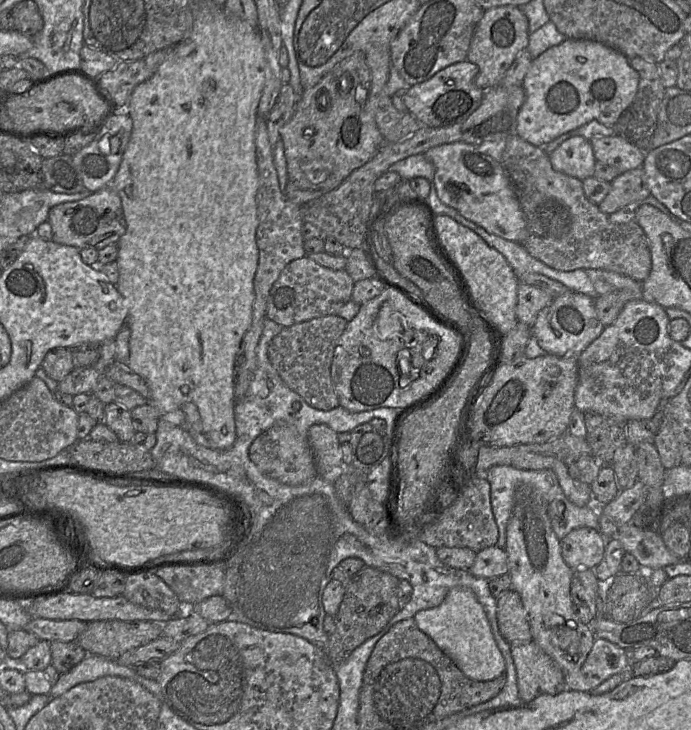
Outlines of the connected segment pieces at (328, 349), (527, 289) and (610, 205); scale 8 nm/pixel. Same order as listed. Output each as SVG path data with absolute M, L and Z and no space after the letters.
M338 315L313 318L283 327L269 344L268 358L272 366L285 384L313 408L331 410L339 405L331 379L331 363L335 346L347 323Z
M519 283L516 306L518 322L531 327L535 323L539 312L549 305L552 299L548 293L539 288Z
M641 166L621 173L611 181L609 193L598 206L602 212L610 215L634 201L647 198L649 195L651 192Z

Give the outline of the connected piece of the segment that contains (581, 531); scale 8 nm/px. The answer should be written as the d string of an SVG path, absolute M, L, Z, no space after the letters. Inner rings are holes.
M590 527L573 529L560 540L563 560L574 571L594 569L603 558L606 541L599 529Z

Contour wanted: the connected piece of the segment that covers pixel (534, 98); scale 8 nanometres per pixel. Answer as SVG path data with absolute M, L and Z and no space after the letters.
M565 39L532 60L523 81L525 101L517 115L516 135L534 146L542 147L591 121L614 126L622 112L633 102L638 85L639 73L620 51L597 41Z

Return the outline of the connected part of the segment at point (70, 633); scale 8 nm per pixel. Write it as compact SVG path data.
M32 618L24 630L48 642L74 642L86 626L87 623L80 620Z

